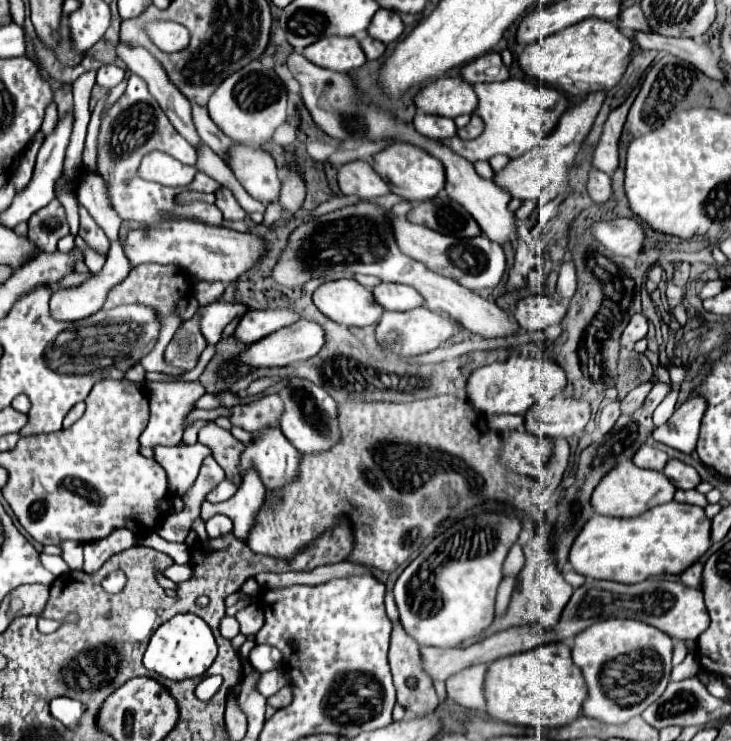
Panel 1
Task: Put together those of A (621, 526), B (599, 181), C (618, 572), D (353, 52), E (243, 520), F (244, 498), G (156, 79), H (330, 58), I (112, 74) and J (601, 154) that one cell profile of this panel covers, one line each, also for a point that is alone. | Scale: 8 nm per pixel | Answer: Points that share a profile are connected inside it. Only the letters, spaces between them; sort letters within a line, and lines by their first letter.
A C
B
D H
E F
G
I
J

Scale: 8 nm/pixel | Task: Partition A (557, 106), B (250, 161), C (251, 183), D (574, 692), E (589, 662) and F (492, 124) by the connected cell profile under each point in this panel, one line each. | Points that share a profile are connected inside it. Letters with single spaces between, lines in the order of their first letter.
A F
B C
D
E

